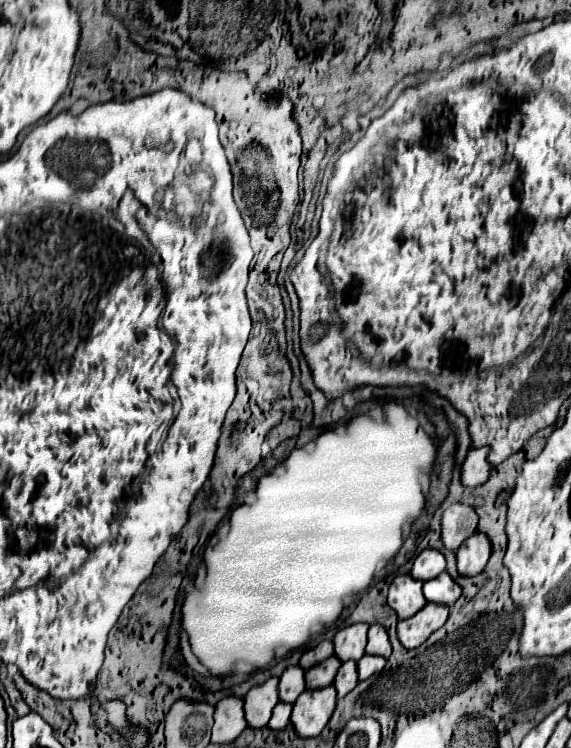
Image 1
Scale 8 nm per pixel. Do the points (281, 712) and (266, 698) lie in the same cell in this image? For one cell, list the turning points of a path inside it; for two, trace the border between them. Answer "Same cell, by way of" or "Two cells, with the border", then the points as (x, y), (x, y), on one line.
Two cells, with the border (267, 726), (269, 720), (271, 719), (273, 708), (280, 701)

